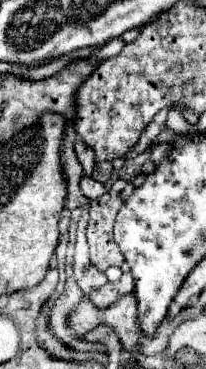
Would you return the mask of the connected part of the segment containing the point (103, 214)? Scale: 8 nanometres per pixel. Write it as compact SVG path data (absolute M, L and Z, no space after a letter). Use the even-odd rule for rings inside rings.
M114 180L110 190L104 196L100 196L100 198L90 202L90 222L88 222L88 230L86 230L88 246L90 246L90 260L102 272L106 268L110 268L110 266L122 266L122 262L124 262L122 252L118 250L118 246L116 246L114 238L112 238L112 224L114 224L114 218L116 218L120 206L122 206L122 202L126 200L126 196L132 194L132 190L134 190L134 186L130 182Z

